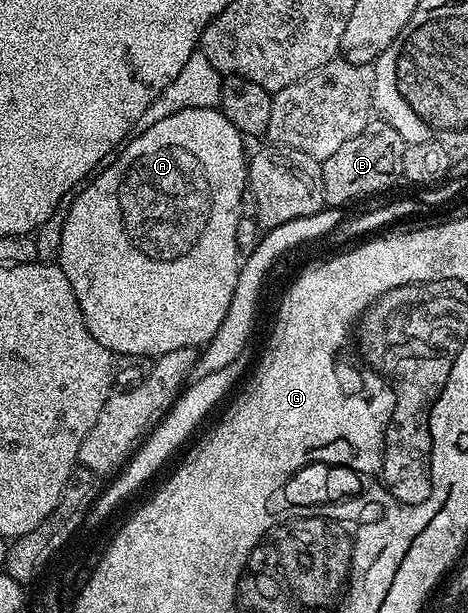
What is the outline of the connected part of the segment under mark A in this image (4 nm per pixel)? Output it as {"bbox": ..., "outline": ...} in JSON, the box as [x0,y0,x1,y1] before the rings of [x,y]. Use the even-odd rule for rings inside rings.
{"bbox":[56,108,248,356],"outline":[[[188,108],[181,110],[152,124],[152,128],[135,133],[125,143],[121,153],[105,167],[107,170],[103,169],[95,173],[73,195],[74,203],[71,204],[70,210],[65,211],[64,236],[60,236],[60,248],[56,262],[62,267],[64,276],[68,276],[68,284],[72,284],[72,292],[76,296],[88,332],[92,332],[94,339],[105,350],[118,356],[123,354],[157,356],[164,352],[176,352],[176,348],[188,348],[189,346],[202,348],[212,342],[232,302],[240,267],[238,222],[240,223],[242,218],[242,197],[248,192],[248,153],[246,154],[245,144],[247,145],[244,135],[228,121],[221,109]]]}

